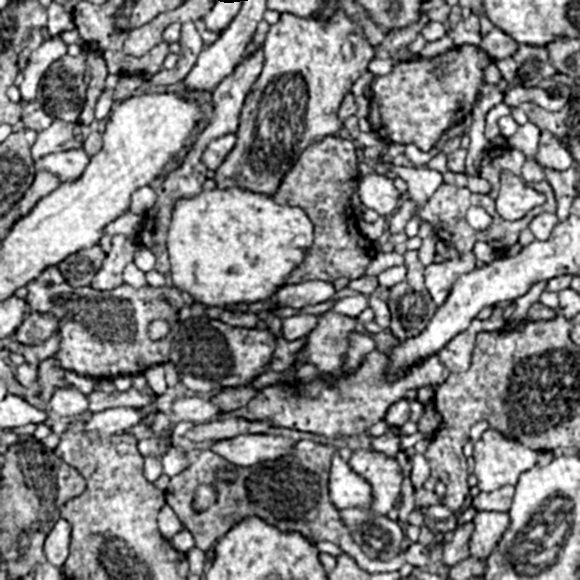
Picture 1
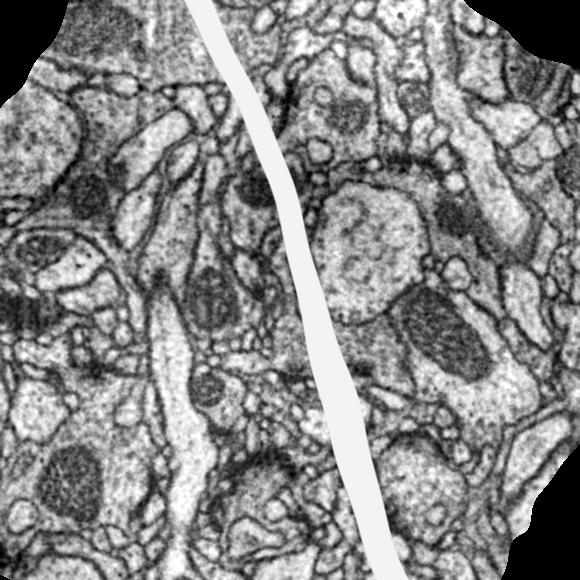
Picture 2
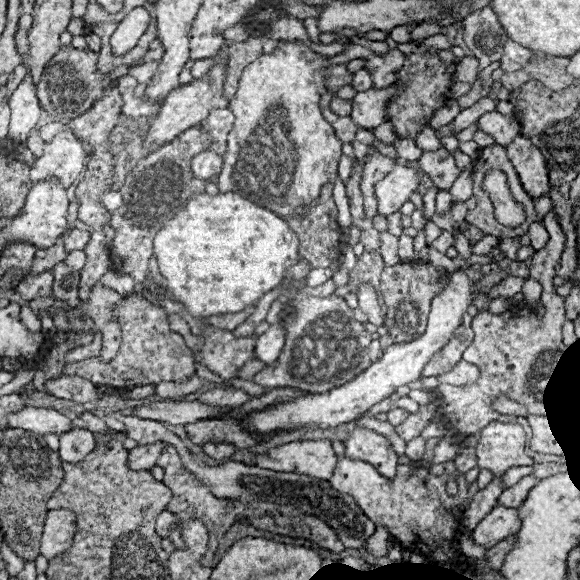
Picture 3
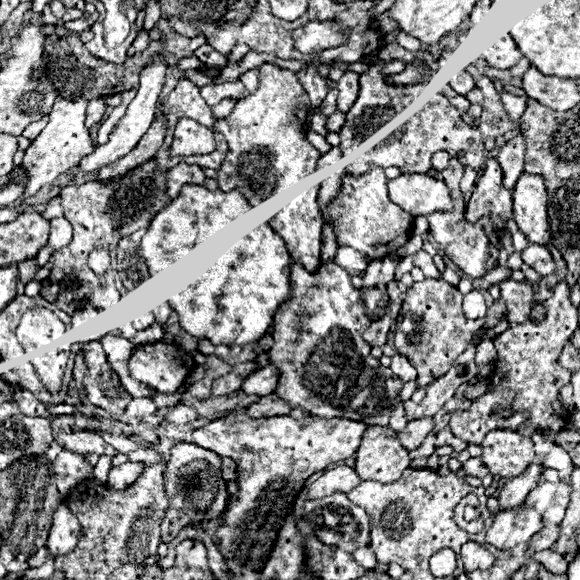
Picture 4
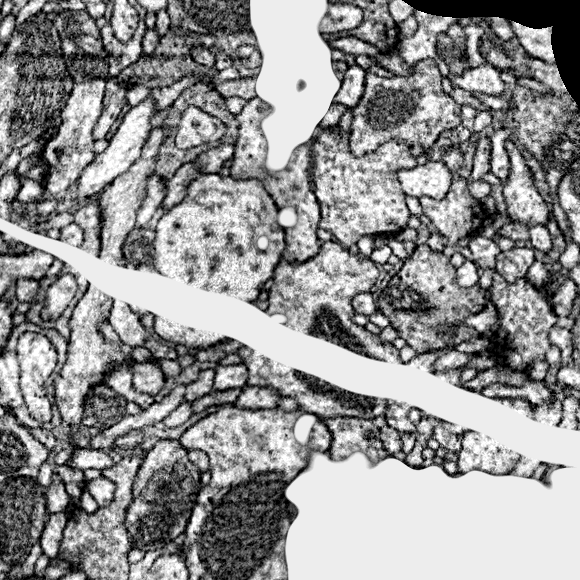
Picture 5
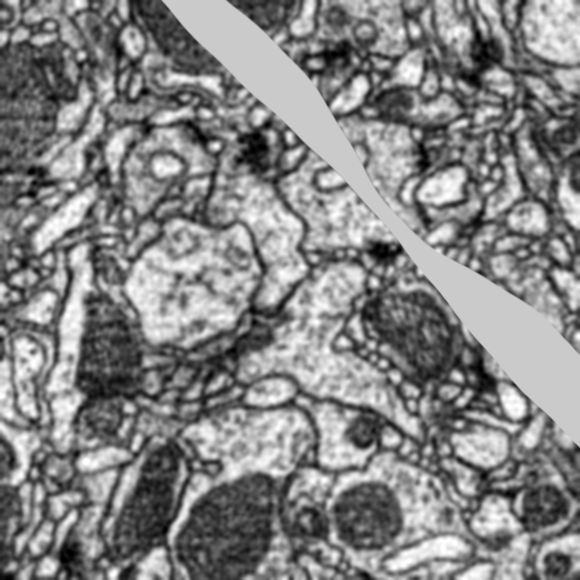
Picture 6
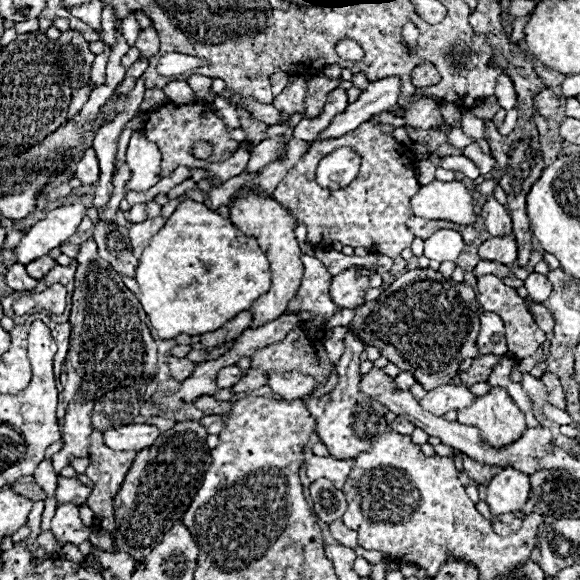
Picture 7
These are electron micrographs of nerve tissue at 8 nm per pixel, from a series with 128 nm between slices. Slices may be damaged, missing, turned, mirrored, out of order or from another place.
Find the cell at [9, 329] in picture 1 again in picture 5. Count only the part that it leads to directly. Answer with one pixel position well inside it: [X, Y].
[4, 373]

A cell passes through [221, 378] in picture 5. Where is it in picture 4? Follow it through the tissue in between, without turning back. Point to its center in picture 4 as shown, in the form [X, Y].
[266, 382]

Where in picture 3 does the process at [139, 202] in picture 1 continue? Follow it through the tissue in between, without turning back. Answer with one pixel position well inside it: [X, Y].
[113, 200]

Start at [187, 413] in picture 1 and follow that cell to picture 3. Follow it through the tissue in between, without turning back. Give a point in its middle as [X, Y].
[224, 398]

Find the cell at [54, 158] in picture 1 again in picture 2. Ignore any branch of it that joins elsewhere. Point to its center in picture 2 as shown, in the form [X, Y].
[510, 122]

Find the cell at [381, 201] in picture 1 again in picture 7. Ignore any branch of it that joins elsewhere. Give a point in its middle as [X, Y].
[441, 200]

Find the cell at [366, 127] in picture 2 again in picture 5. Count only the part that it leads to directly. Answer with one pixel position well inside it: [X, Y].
[148, 377]

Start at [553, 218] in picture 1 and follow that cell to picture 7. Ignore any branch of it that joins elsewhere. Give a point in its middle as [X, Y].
[540, 288]

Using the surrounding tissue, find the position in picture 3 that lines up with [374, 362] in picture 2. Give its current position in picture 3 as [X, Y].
[331, 195]

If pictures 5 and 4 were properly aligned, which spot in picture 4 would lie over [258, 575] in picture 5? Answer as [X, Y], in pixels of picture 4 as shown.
[279, 574]

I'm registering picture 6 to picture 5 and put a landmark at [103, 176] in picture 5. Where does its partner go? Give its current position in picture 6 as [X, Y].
[81, 203]

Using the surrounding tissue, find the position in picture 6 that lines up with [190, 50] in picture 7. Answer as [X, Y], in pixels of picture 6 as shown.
[174, 65]

